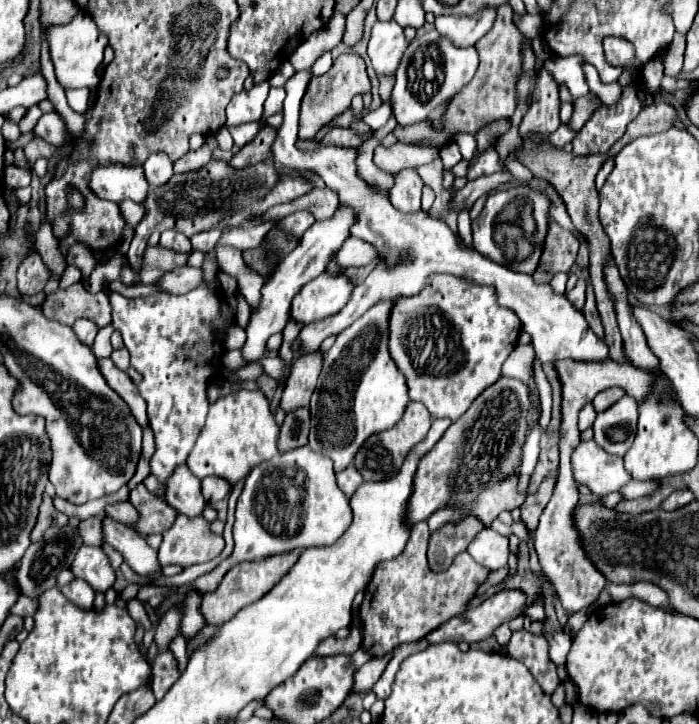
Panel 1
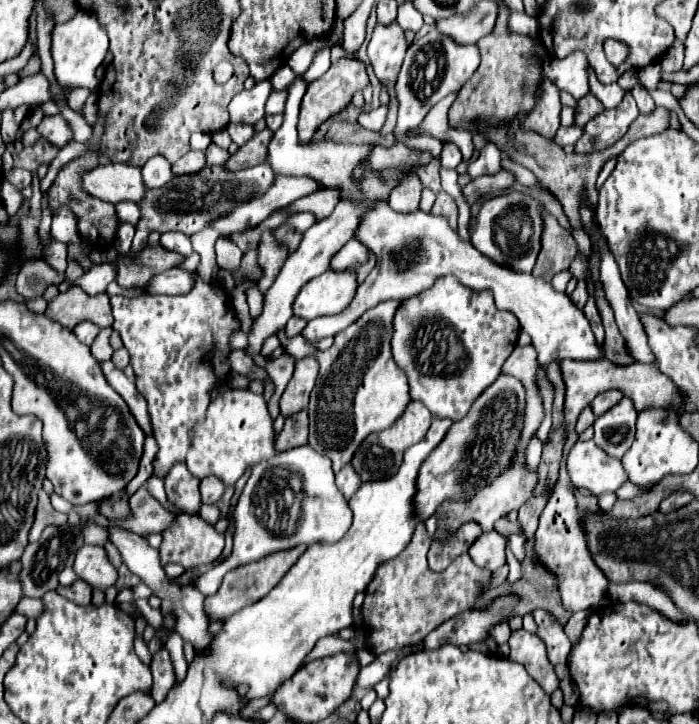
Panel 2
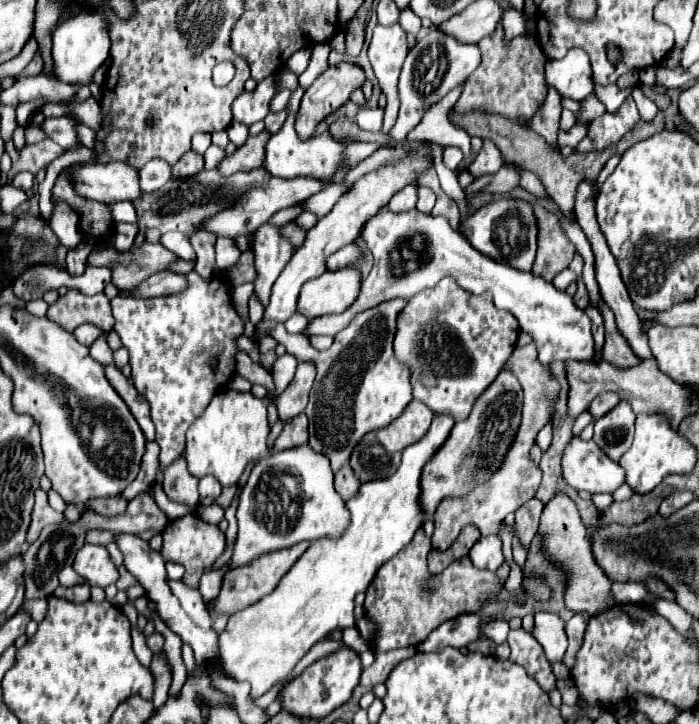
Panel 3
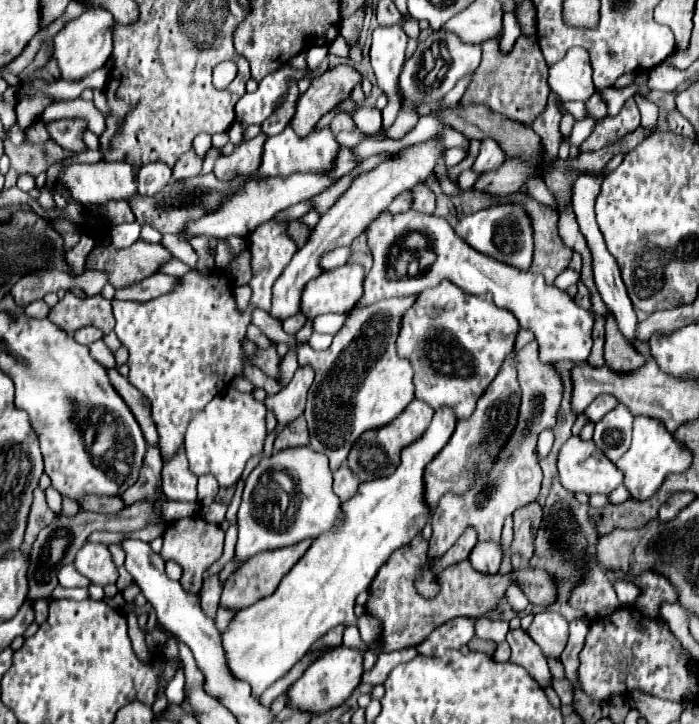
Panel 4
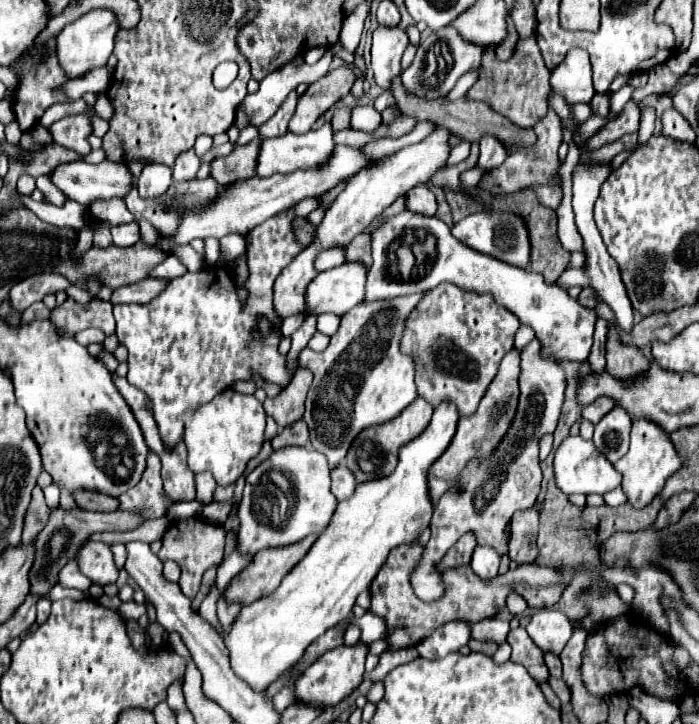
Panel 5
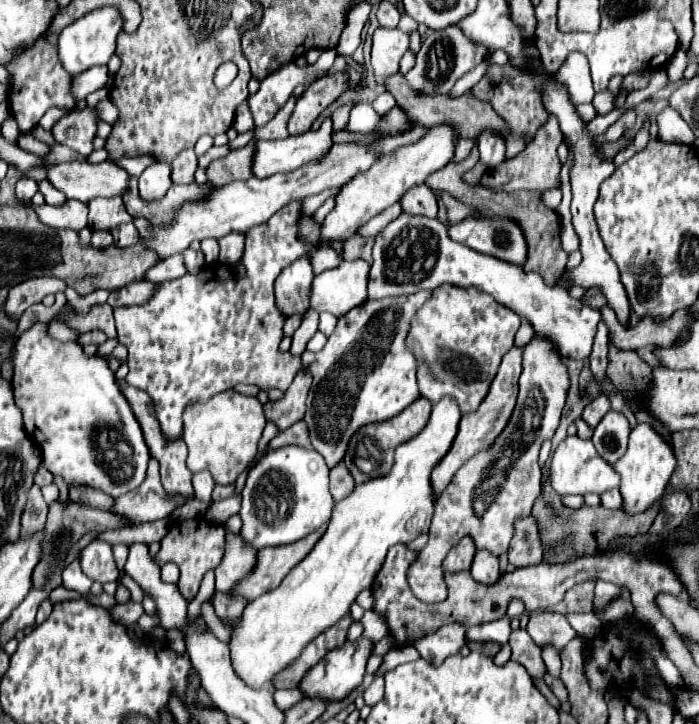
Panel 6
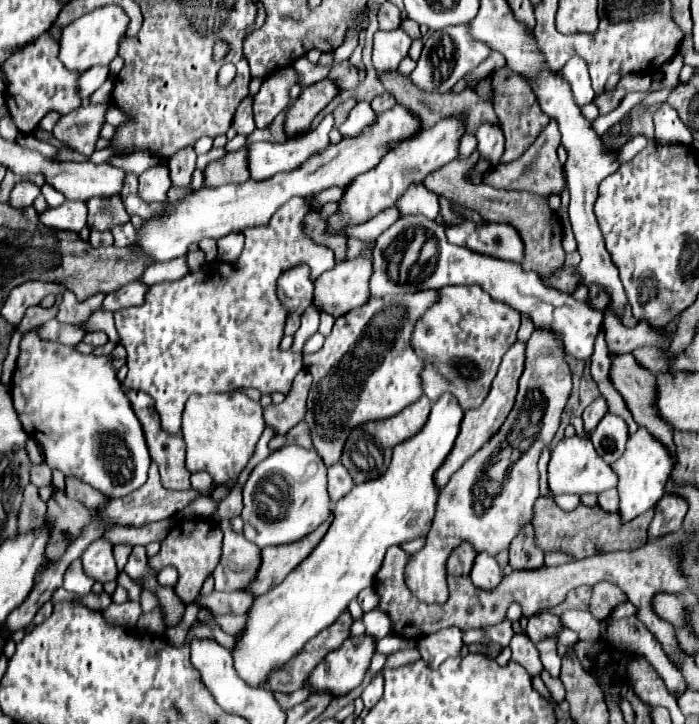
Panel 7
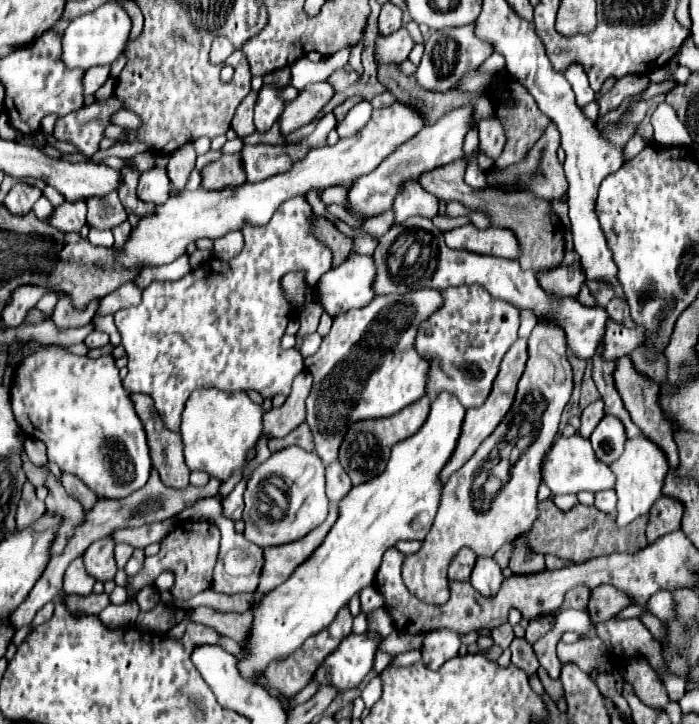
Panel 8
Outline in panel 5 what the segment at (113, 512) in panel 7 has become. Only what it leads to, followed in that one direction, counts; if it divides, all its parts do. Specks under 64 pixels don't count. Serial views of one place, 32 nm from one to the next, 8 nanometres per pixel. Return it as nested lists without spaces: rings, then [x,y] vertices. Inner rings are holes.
[[[150,450],[142,480],[118,498],[120,510],[138,510],[144,514],[144,518],[162,518],[166,514],[166,508],[170,506],[172,500],[164,496],[160,466],[162,464],[158,454]]]

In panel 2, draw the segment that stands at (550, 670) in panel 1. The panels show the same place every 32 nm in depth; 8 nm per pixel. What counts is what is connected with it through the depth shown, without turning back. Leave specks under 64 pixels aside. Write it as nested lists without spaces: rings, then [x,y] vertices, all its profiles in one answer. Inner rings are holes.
[[[516,630],[510,636],[510,658],[524,664],[528,674],[542,686],[546,694],[552,694],[558,688],[558,676],[554,664],[548,660],[546,644],[526,630]]]

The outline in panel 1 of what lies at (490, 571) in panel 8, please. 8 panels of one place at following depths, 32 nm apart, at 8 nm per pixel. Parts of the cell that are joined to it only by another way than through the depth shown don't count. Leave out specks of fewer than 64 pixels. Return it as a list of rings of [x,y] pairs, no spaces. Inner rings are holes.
[[[484,528],[470,542],[468,554],[478,564],[484,564],[490,570],[498,570],[498,568],[506,566],[506,562],[508,562],[508,554],[510,554],[508,538],[498,534],[498,532],[494,532],[492,528]]]

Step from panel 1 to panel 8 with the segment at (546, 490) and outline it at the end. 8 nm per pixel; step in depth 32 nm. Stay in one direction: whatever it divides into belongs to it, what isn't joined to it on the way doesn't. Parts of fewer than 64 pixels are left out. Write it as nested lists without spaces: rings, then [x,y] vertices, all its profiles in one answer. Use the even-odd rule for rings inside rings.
[[[530,532],[520,534],[514,542],[512,556],[510,556],[512,572],[540,572],[540,570],[544,570],[544,554],[530,548],[528,534]]]

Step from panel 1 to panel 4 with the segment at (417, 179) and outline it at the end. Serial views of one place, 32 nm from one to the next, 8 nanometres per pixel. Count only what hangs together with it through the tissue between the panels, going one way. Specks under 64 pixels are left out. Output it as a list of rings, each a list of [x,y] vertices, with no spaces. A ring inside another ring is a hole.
[[[404,190],[392,200],[392,204],[388,206],[388,212],[398,214],[398,212],[404,212],[404,210],[410,210],[410,208],[412,208],[412,190]]]

